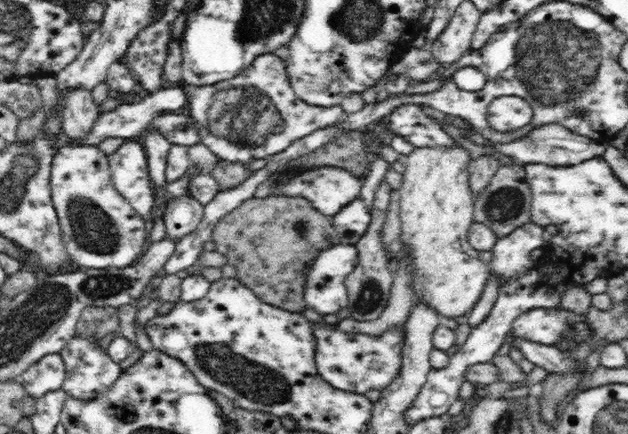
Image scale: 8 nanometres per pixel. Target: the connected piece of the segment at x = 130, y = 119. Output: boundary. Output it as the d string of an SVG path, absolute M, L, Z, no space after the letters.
M175 85L154 92L152 95L141 96L135 103L123 103L112 112L99 114L98 120L94 122L90 134L84 140L69 140L68 145L97 146L106 138L124 138L130 140L134 136L139 136L145 132L151 120L166 112L173 112L181 109L187 102L186 92L182 85Z

